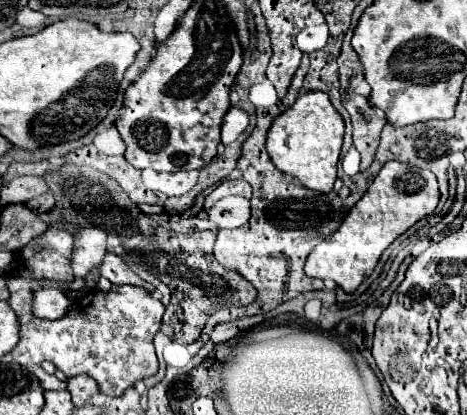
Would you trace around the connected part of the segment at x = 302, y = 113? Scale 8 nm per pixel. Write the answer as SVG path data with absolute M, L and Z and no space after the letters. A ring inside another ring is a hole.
M307 92L301 94L293 106L289 106L271 122L265 138L265 150L279 172L299 180L309 190L325 194L333 190L333 182L337 178L337 160L343 144L343 130L343 118L331 106L329 98L325 98L321 92Z

